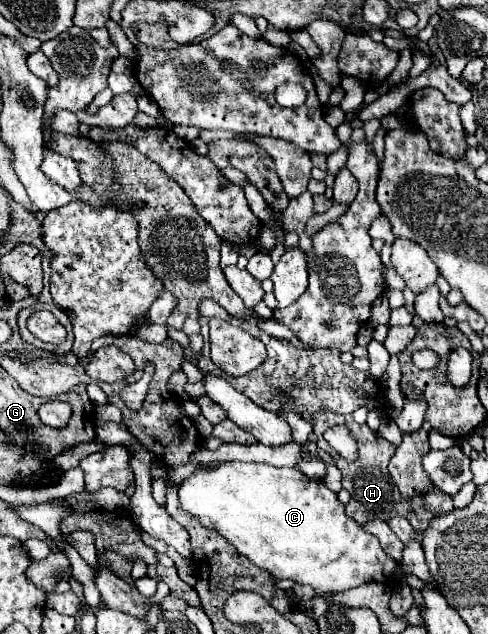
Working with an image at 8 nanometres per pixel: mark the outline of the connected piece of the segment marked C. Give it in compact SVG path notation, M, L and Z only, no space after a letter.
M207 462L203 468L195 470L191 476L187 476L181 486L179 486L179 500L181 500L181 506L185 512L193 514L201 526L205 526L207 530L213 530L217 534L221 534L223 538L227 538L227 542L231 546L235 546L235 550L243 556L247 556L255 566L271 572L275 578L291 578L299 584L309 584L315 588L317 594L321 592L343 592L343 590L349 590L349 588L355 588L359 584L365 584L365 582L391 582L391 576L393 576L393 570L397 568L397 562L391 560L383 548L379 546L379 540L361 530L361 526L351 520L347 514L345 514L345 506L337 500L337 494L331 492L323 482L313 482L309 480L299 468L275 468L271 464L255 464L255 462Z

